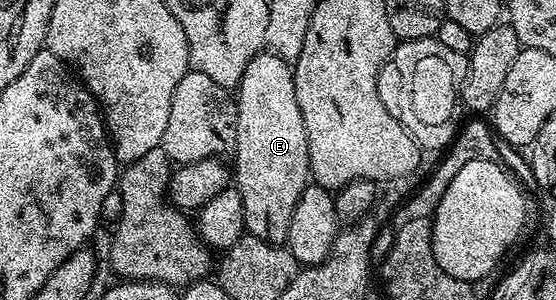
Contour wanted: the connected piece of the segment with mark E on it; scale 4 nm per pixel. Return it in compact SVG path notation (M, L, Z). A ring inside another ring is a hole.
M272 51L252 57L237 85L236 102L238 116L232 175L244 201L246 230L260 237L260 241L282 245L288 237L288 225L292 225L292 209L296 209L300 193L304 193L312 179L308 133L296 101L291 64Z

